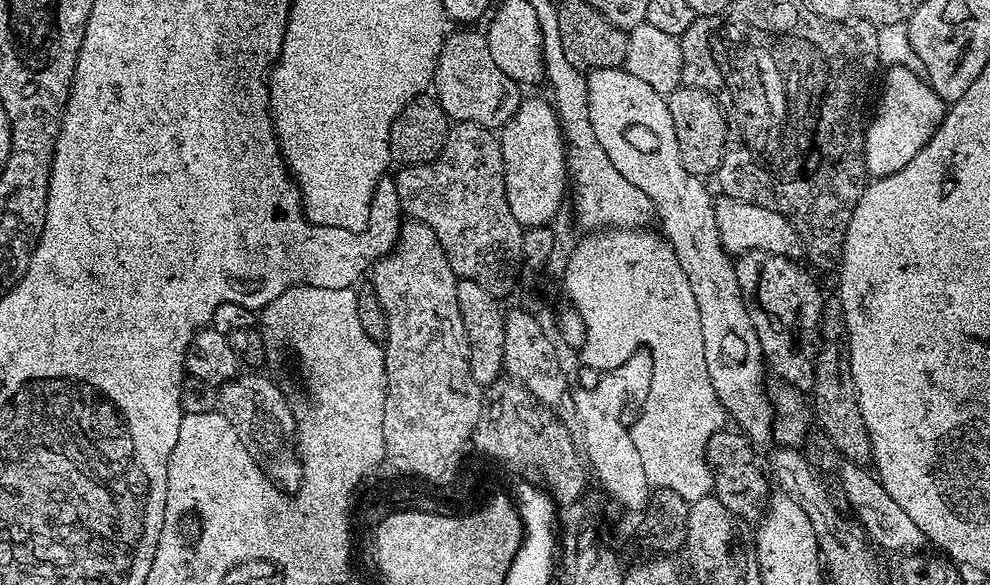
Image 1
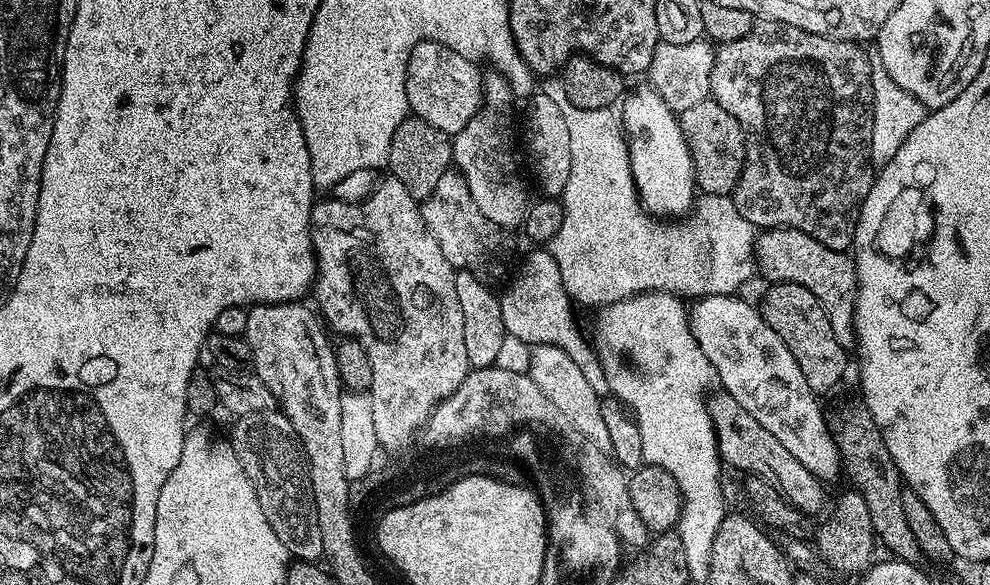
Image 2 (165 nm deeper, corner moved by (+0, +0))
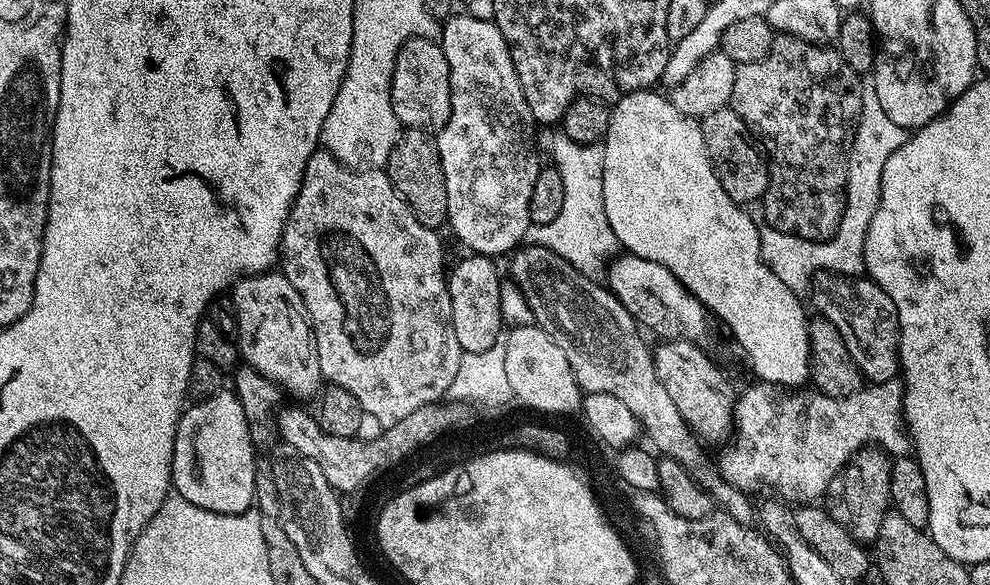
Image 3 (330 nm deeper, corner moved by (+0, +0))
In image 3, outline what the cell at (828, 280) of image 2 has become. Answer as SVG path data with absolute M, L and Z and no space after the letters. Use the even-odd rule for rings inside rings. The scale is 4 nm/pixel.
M820 274L815 280L816 293L812 296L816 303L815 311L825 316L836 327L838 334L842 334L842 342L846 342L846 350L850 350L850 358L854 358L865 381L876 384L896 378L901 371L896 301L871 278L860 278L853 283L847 276ZM852 284L856 284L856 288Z

